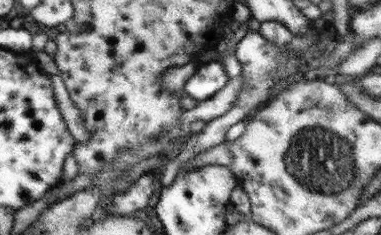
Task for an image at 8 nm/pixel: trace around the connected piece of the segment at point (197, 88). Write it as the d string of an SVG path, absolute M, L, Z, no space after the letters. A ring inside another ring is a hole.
M222 62L201 64L184 85L183 91L197 101L205 101L216 95L229 81L227 69Z

